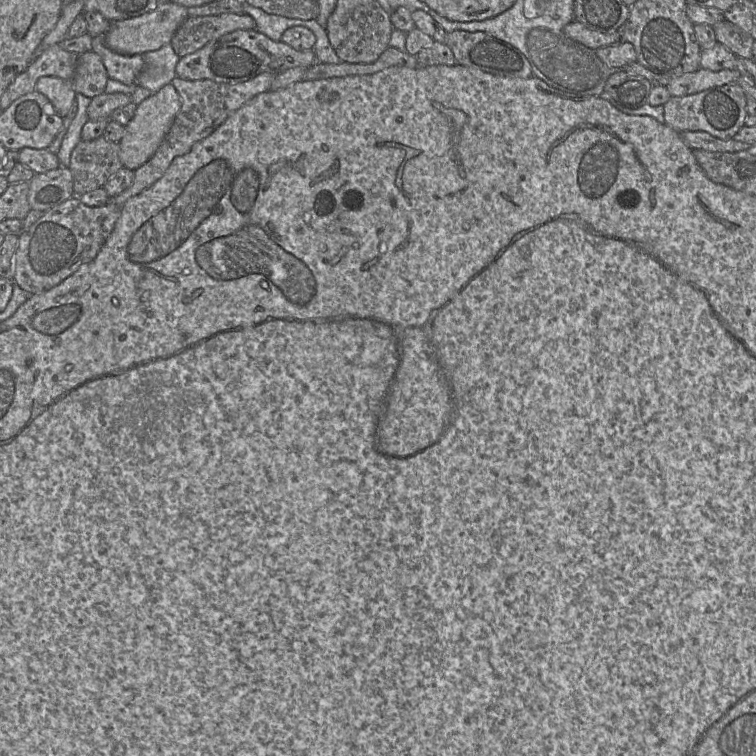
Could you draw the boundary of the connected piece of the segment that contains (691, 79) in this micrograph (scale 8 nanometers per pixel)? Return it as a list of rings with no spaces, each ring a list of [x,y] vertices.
[[[700,68],[673,79],[666,87],[671,96],[687,96],[727,84],[736,84],[742,78],[737,69],[718,72]]]

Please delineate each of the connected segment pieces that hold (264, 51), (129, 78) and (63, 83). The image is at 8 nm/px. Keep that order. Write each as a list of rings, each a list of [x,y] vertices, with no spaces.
[[[235,30],[211,40],[199,50],[180,57],[176,76],[185,80],[208,79],[217,83],[237,84],[263,73],[280,74],[295,67],[309,68],[317,62],[313,50],[298,51],[281,41],[273,41],[256,30]]]
[[[105,35],[92,37],[92,50],[98,54],[106,68],[109,79],[126,85],[136,83],[136,79],[144,67],[142,54],[119,54],[105,44]]]
[[[58,77],[39,78],[36,82],[35,91],[49,99],[56,113],[62,119],[70,113],[76,98],[72,80],[64,80]]]

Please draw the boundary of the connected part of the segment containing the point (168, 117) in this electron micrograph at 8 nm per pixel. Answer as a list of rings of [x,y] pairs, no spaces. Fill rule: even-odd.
[[[172,84],[163,86],[136,106],[135,114],[125,126],[125,134],[118,143],[119,158],[123,167],[135,171],[155,154],[180,109],[180,96]]]

